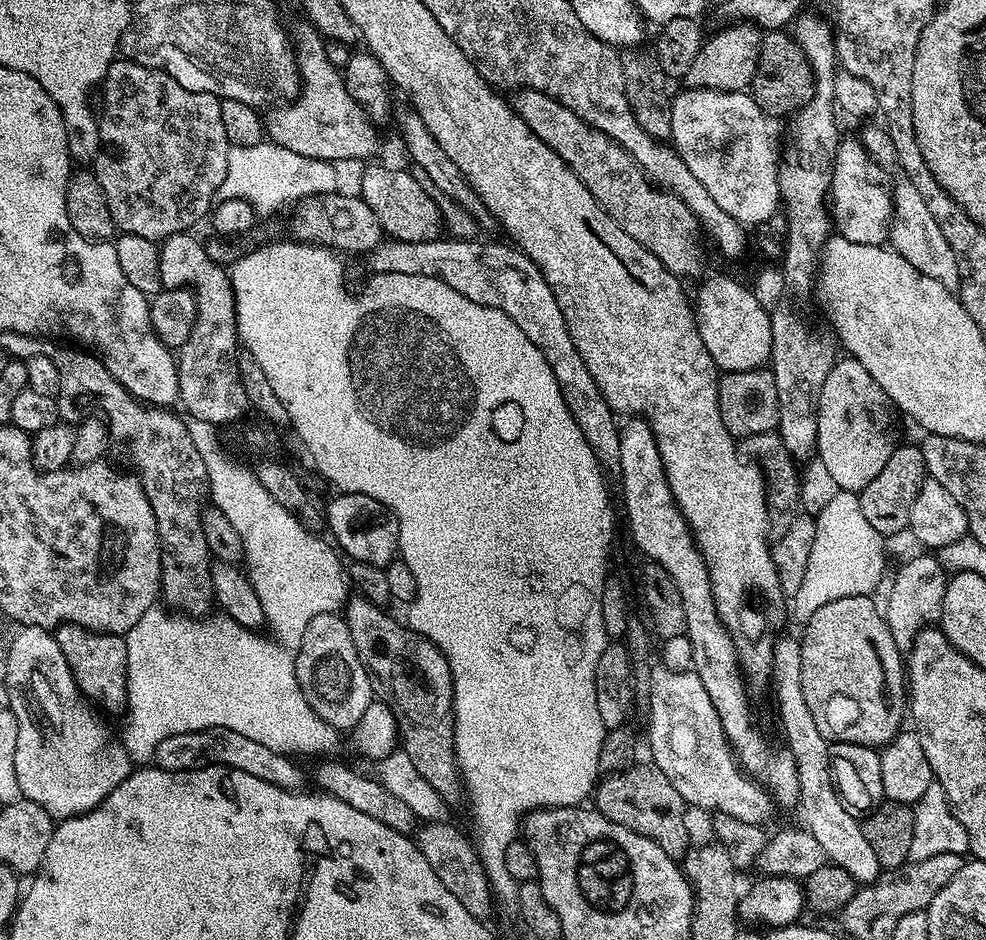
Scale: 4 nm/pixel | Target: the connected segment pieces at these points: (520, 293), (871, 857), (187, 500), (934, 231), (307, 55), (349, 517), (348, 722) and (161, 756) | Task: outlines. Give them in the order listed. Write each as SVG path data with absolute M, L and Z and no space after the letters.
M384 238L372 252L367 253L367 271L372 274L414 274L438 278L446 282L446 286L458 290L458 294L470 298L470 302L502 310L502 314L510 317L522 334L526 334L526 338L542 350L550 370L554 370L558 378L566 406L570 414L574 414L578 430L582 430L586 442L590 442L601 469L619 469L622 445L617 417L602 390L598 390L598 382L594 382L590 370L586 370L586 362L582 362L582 354L578 354L578 346L574 346L574 338L570 338L566 318L546 278L540 273L540 267L511 243L483 244L482 240L441 238L430 242L402 242Z
M797 637L777 639L774 662L772 663L773 685L776 684L778 714L783 730L786 732L783 743L791 748L796 756L796 765L800 775L800 803L798 813L803 827L808 829L822 845L829 861L846 870L853 876L857 885L871 884L881 874L878 854L874 854L870 842L866 842L861 821L847 808L836 792L836 783L830 770L830 742L818 730L814 716L807 709L802 689L801 646Z
M13 335L11 340L10 352L15 359L27 361L31 356L43 352L57 364L60 388L55 397L61 421L80 422L86 414L99 414L107 423L109 441L128 455L132 463L131 471L144 484L144 493L154 510L158 526L163 603L179 606L185 613L197 618L211 613L214 608L212 570L208 543L202 528L206 501L210 496L208 475L206 462L202 462L198 446L194 446L194 438L190 436L185 419L175 416L167 407L145 404L143 400L131 396L116 381L114 374L106 370L100 357L87 350L76 346L55 348L52 342L45 343L48 345L42 348L42 340L38 336Z
M904 178L896 189L894 187L891 189L890 204L892 209L888 240L892 251L906 258L906 262L910 262L914 270L926 274L926 278L934 278L947 288L959 289L960 275L954 250L950 250L950 242L946 242L942 230L938 230L938 222L934 222L926 202L922 202L922 194L918 194L918 190L914 190L911 182Z
M303 22L294 28L294 55L296 67L300 69L300 83L302 85L298 99L291 105L289 112L272 110L266 116L266 136L269 141L286 150L294 150L294 154L302 154L306 158L335 162L340 159L354 159L357 162L367 162L372 155L377 155L381 147L381 137L376 137L377 125L373 123L369 113L354 100L347 84L344 73L326 58L324 37L317 32L311 22Z
M346 492L336 497L326 508L326 528L332 531L336 544L353 561L386 569L400 551L400 531L392 509L366 494Z
M332 610L317 611L304 626L304 637L295 649L294 659L300 689L314 714L338 730L355 729L374 702L374 693L343 615Z
M207 728L169 736L158 744L153 759L157 767L167 772L188 772L190 769L222 766L242 770L242 774L250 774L253 778L262 778L262 782L270 782L270 786L282 786L291 792L298 792L305 787L306 772L292 760L295 759L291 755L270 750L243 734L225 728Z

